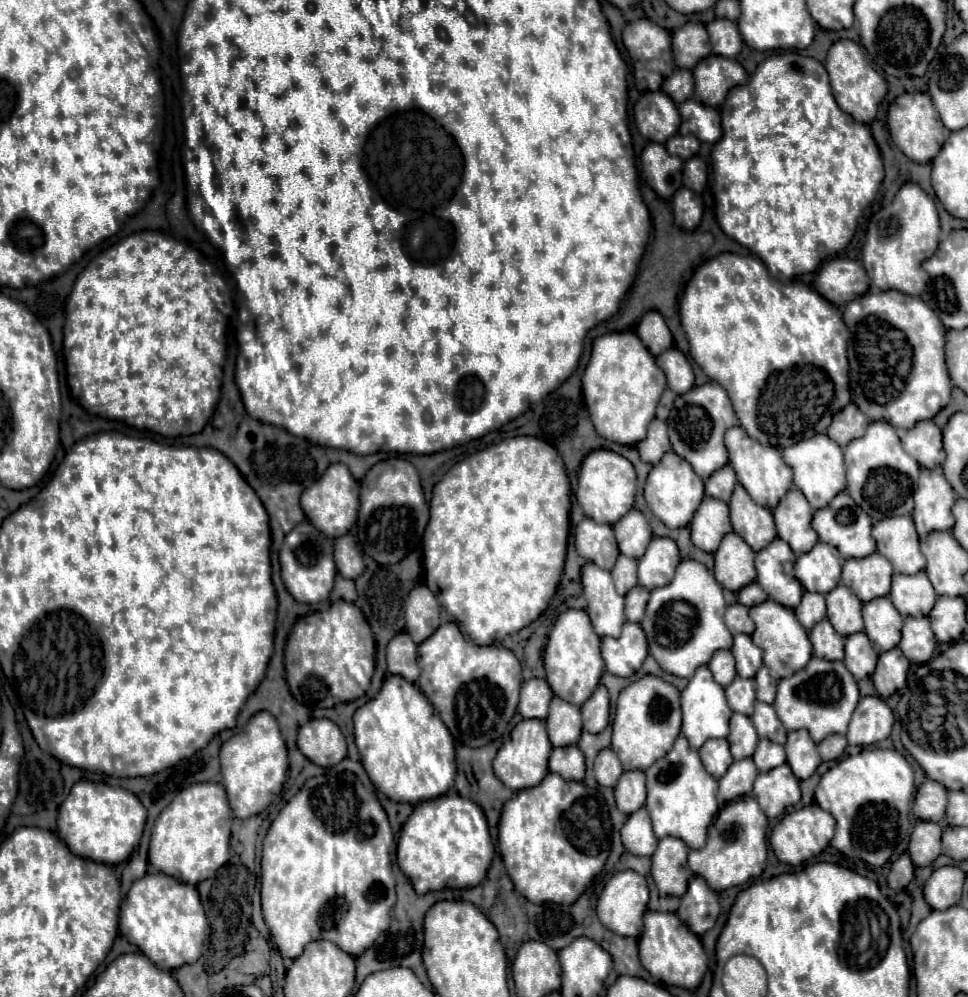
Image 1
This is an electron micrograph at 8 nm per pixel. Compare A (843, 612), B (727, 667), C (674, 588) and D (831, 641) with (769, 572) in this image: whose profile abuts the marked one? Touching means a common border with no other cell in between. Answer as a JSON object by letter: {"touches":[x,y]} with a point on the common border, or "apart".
{"A":"apart","B":"apart","C":"apart","D":"apart"}

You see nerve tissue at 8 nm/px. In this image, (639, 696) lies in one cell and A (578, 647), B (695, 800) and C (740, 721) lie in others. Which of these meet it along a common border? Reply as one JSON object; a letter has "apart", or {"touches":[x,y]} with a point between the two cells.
{"A":"apart","B":{"touches":[664,754]},"C":"apart"}

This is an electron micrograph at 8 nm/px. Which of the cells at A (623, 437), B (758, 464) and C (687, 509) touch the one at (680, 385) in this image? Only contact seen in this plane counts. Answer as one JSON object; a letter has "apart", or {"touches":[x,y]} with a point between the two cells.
{"A":{"touches":[661,370]},"B":"apart","C":"apart"}

